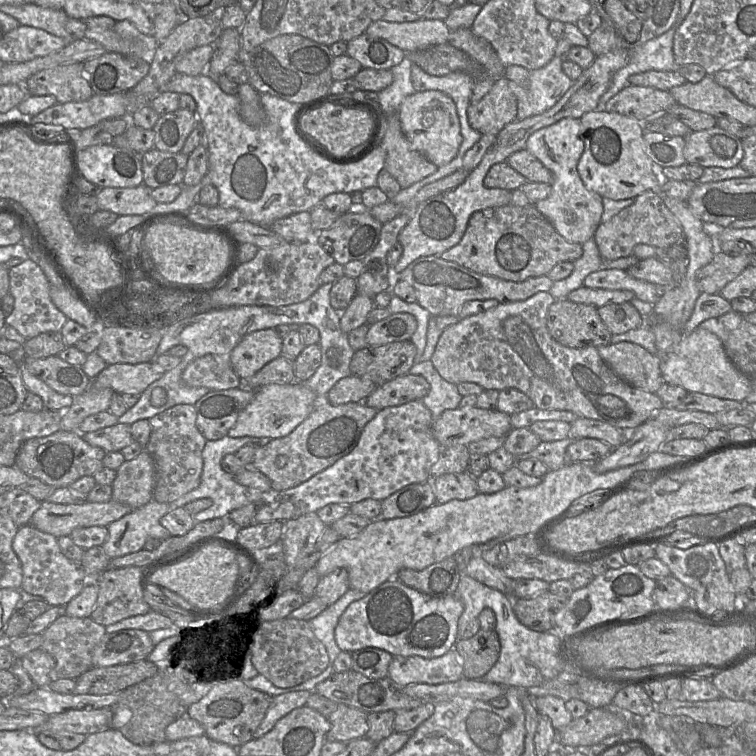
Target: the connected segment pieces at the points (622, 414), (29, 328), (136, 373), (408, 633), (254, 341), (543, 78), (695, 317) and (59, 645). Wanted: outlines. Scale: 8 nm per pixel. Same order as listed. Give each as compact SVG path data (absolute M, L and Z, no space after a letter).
M538 292L526 300L498 303L497 306L489 310L459 319L456 324L453 324L443 330L430 361L432 362L434 368L438 371L440 376L449 383L457 385L463 382L473 382L482 386L485 390L493 389L501 391L506 388L516 388L531 398L531 400L534 402L535 408L543 410L572 411L576 413L579 417L586 417L589 419L606 422L617 428L622 428L627 433L650 419L656 411L664 406L662 400L656 393L650 393L642 389L636 388L619 378L615 374L615 372L609 367L609 365L602 359L597 347L588 346L584 348L571 348L558 343L551 336L547 328L547 313L549 307L555 301L556 299L551 295L550 292Z
M31 259L9 268L9 293L14 298L14 309L5 324L16 329L26 340L45 332L58 332L68 318L53 304L50 283L42 269Z
M153 362L138 364L107 365L96 378L92 379L94 388L108 388L115 393L142 393L150 384L158 380L164 373L156 370Z
M394 578L346 608L334 631L335 641L344 652L374 647L393 656L437 658L453 649L456 644L458 620L463 611L463 603L454 595L430 597Z
M274 328L251 332L232 350L230 364L242 381L247 380L281 355L282 343Z
M554 56L544 67L529 71L527 86L509 82L511 91L517 98L516 120L541 114L552 106L573 85L562 70L562 60Z
M701 292L693 312L684 326L684 336L699 327L703 321L722 316L731 310L730 301L721 294Z
M64 614L42 633L41 648L55 660L55 667L51 673L52 681L59 678L77 679L92 667L93 650L107 633L105 627L91 617L79 618Z

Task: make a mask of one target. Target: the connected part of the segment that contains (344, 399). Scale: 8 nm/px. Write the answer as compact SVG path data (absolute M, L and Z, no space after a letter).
M350 374L329 390L325 401L331 404L364 402L376 387L372 381Z

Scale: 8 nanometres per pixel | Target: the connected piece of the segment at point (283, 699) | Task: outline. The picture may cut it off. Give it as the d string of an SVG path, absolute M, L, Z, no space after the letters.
M296 691L272 697L266 715L255 731L253 739L264 736L282 717L296 708L305 706L310 694L309 691Z

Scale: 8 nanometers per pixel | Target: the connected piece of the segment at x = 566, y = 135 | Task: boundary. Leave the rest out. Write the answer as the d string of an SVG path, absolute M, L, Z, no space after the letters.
M564 118L537 130L528 138L526 149L553 174L551 194L537 202L535 207L567 241L583 245L594 237L602 222L603 197L587 189L578 173L578 163L584 151L579 119Z

